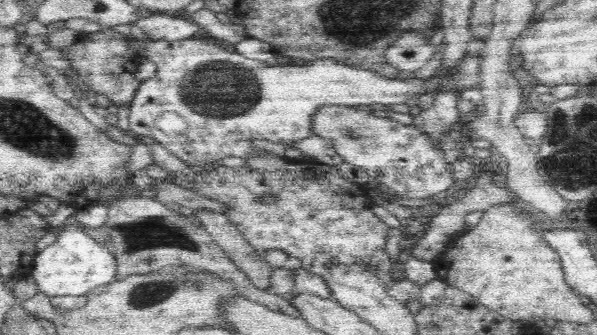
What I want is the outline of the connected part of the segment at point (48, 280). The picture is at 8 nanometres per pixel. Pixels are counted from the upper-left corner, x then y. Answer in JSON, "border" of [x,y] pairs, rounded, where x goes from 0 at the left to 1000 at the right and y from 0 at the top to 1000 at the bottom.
{"border":[[[137,675],[106,678],[95,696],[94,719],[60,764],[50,818],[59,833],[64,869],[80,887],[141,881],[152,863],[194,836],[194,815],[198,815],[198,791],[188,743],[144,699]]]}

